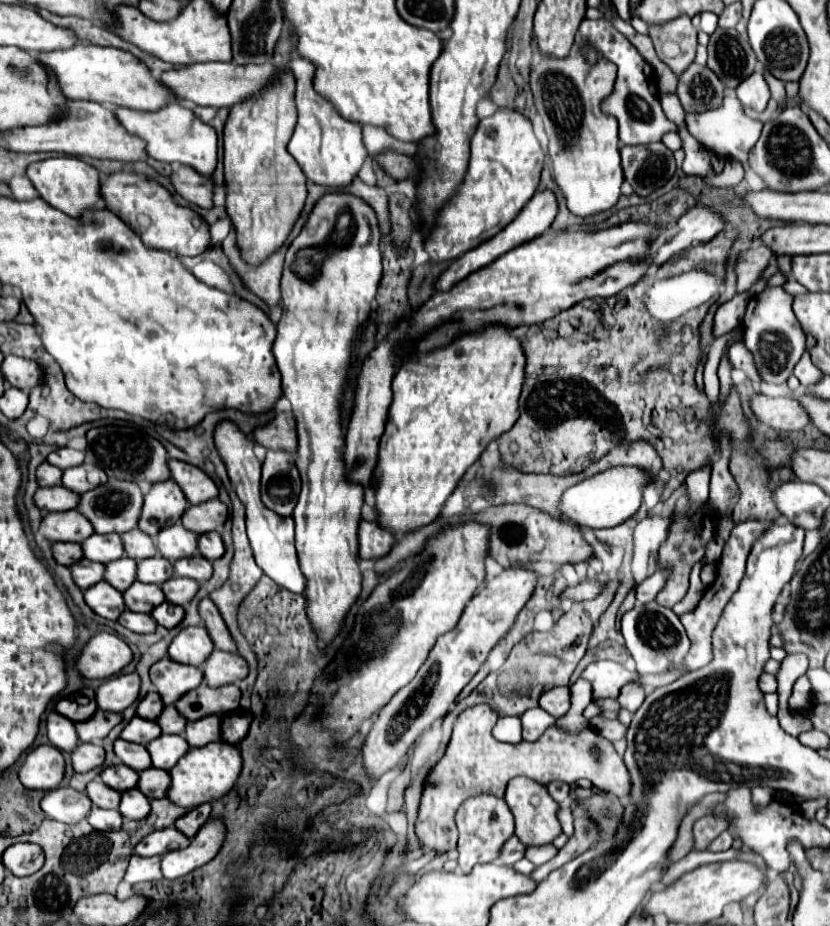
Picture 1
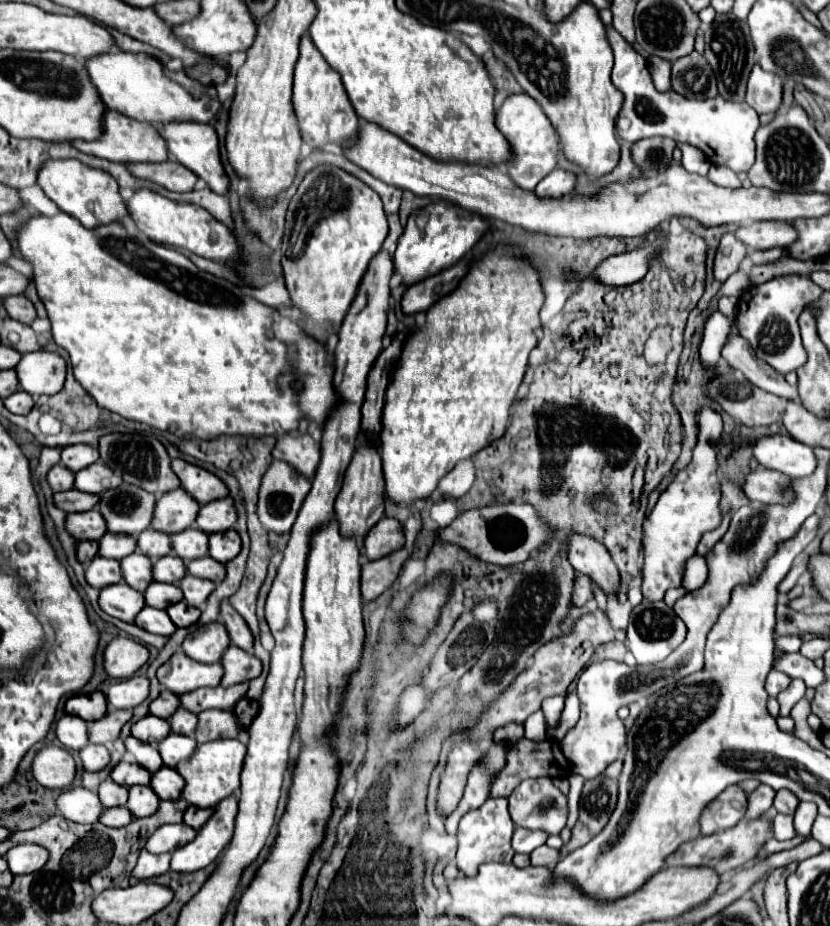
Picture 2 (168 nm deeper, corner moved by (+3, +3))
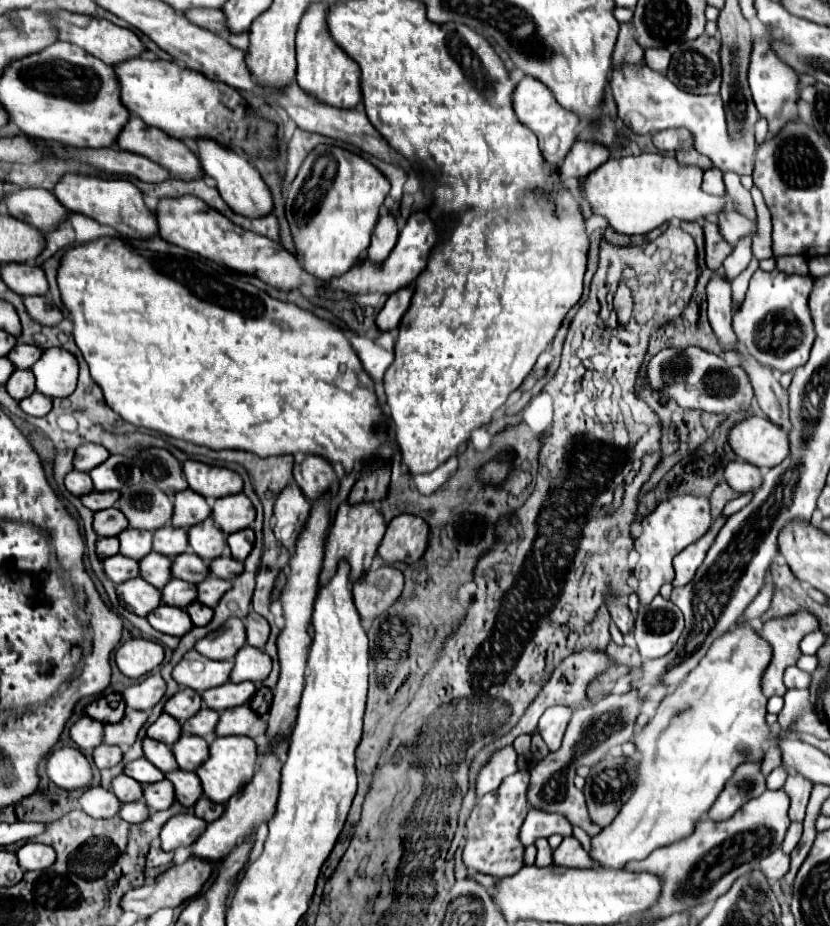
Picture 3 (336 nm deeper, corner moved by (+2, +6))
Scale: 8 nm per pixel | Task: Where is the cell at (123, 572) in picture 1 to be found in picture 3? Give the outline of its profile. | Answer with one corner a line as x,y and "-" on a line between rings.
149,552
145,558
139,560
139,576
149,582
151,586
155,586
157,590
161,590
165,586
165,582
169,582
171,574
169,574
169,558
157,552

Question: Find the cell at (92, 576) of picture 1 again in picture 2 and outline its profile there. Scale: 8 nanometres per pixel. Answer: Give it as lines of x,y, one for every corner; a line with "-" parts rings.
96,557
86,565
86,579
92,587
104,589
108,585
120,583
122,573
120,573
120,563
116,559
104,559

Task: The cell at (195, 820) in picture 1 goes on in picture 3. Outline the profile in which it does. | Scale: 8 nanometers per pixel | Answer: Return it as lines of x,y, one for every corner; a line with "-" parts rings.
201,796
199,802
193,806
193,812
197,818
203,818
205,822
213,822
223,814
223,806
217,802
209,802
209,798

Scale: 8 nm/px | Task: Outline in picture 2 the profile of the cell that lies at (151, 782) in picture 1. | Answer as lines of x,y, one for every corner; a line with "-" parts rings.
162,767
152,775
152,789
158,793
160,799
180,799
180,789
184,789
184,779
176,769

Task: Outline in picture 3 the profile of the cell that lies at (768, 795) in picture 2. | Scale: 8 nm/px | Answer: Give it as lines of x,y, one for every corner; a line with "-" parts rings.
781,766
781,768
775,768
775,770
767,776
767,788
769,788
769,790
779,790
779,788
785,784
785,778
787,778
787,774
785,774
783,766

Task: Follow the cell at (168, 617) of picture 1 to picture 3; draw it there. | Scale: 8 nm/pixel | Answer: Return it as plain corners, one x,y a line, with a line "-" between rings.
191,602
191,604
185,608
185,612
189,614
189,618
191,618
191,622
193,622
195,626
205,626
205,624
211,620
211,616
213,616
213,610
207,608
207,606
201,606
199,602

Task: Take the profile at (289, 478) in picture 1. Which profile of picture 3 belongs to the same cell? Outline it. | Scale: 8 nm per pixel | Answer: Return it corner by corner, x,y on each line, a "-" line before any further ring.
289,484
277,494
273,508
273,534
285,548
293,550
293,540
297,540
297,534
301,532
309,510
311,504
297,484

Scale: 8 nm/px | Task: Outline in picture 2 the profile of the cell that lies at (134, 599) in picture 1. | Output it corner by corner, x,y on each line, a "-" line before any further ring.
152,583
146,591
144,591
144,599
146,605
156,607
156,609
166,609
168,605
174,605
178,601
182,601
182,593
178,585
170,585
170,583

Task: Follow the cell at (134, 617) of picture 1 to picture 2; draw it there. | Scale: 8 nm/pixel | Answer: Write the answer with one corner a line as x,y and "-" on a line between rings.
144,607
138,617
136,617
136,625
146,629
148,633
156,633
156,635
166,635
170,637
178,627
172,625
172,619
168,617
166,611
160,609
152,609
152,607

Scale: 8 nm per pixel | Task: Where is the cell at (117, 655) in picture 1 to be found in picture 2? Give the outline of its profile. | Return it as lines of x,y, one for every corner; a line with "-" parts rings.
116,637
104,651
104,665
106,673
116,679
132,677
146,661
150,659
150,651
146,645
130,639
130,637

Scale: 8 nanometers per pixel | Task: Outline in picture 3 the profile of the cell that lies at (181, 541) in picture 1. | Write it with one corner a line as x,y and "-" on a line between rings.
213,518
203,520
201,524
195,524
187,530
187,538
189,538
189,550
195,552
197,556
201,556
205,562
211,562
213,558
221,556
225,546
225,534
221,534
221,530
217,530

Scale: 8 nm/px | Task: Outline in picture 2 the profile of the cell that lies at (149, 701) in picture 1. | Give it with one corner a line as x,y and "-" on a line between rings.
162,689
160,691
160,697
156,701
152,701
150,705
150,713
156,715
156,717
162,717
162,719
168,719
172,717
172,713
180,707
180,697
168,689

